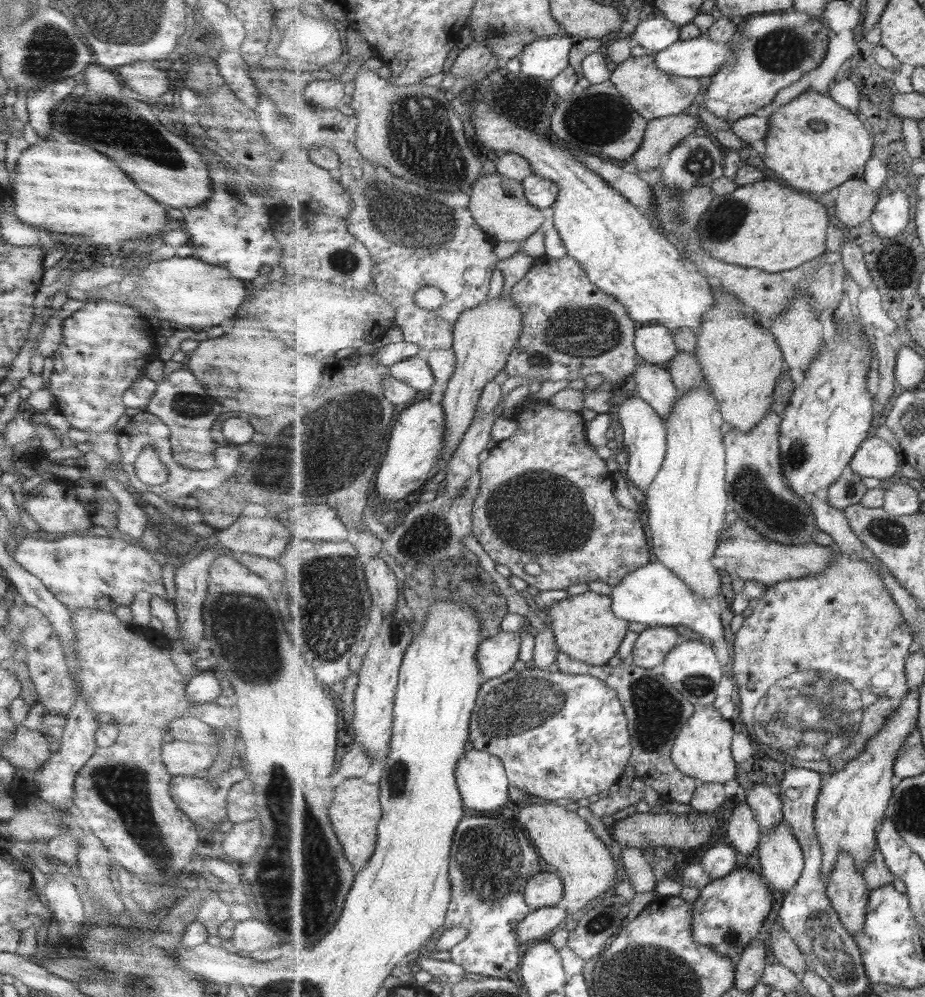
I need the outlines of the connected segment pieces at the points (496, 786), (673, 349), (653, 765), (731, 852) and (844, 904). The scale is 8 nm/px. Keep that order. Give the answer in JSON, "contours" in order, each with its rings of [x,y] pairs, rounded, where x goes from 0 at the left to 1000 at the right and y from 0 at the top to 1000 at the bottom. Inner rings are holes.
{"contours":[[[[514,750],[505,753],[494,767],[493,779],[506,814],[509,814],[509,812],[529,814],[529,812],[542,810],[550,804],[550,786],[552,787],[552,784],[549,773],[545,764],[542,764],[537,757],[533,757],[529,753]]],[[[693,326],[688,331],[688,352],[697,362],[706,365],[725,363],[735,349],[729,341],[726,330],[719,326]]],[[[604,653],[601,666],[603,673],[612,676],[640,677],[657,685],[667,696],[680,721],[680,732],[683,737],[683,760],[685,778],[695,786],[705,789],[717,802],[746,806],[752,792],[758,787],[754,780],[738,776],[726,761],[726,750],[731,740],[744,722],[754,713],[754,709],[719,680],[715,671],[701,671],[679,664],[669,667],[641,668],[617,660]]],[[[782,844],[763,853],[758,865],[770,883],[787,879],[797,872],[797,854],[792,848]]],[[[909,854],[905,873],[896,880],[894,898],[905,913],[909,924],[918,936],[926,939],[933,935],[937,909],[939,909],[939,889],[931,877],[924,873],[925,865],[916,854]]]]}

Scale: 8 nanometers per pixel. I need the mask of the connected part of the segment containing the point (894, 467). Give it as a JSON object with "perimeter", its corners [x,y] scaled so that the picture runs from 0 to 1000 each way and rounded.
{"perimeter":[[[939,439],[925,453],[919,469],[933,479],[957,481],[971,476],[977,458],[957,441]]]}

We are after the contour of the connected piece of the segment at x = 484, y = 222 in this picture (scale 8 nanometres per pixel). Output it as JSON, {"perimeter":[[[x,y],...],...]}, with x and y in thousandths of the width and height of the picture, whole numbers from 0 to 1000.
{"perimeter":[[[536,172],[521,175],[520,179],[510,187],[507,195],[511,217],[535,242],[563,245],[572,237],[576,237],[583,229],[587,229],[595,223],[592,214],[583,211],[572,203],[571,197],[568,196],[565,182],[548,179]]]}

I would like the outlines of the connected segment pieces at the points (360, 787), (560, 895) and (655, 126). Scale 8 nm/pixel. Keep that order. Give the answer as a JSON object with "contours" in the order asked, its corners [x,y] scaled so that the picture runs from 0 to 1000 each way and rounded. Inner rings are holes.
{"contours":[[[[390,779],[372,782],[363,789],[363,799],[356,809],[356,818],[377,865],[386,873],[395,872],[406,855],[409,828],[415,818],[415,809],[411,803],[411,785],[400,786]]],[[[585,874],[568,889],[568,902],[577,913],[610,907],[611,887],[602,875]]],[[[749,110],[726,117],[701,121],[696,141],[685,154],[685,164],[692,175],[716,166],[725,150],[745,135],[749,135],[760,121]]]]}

